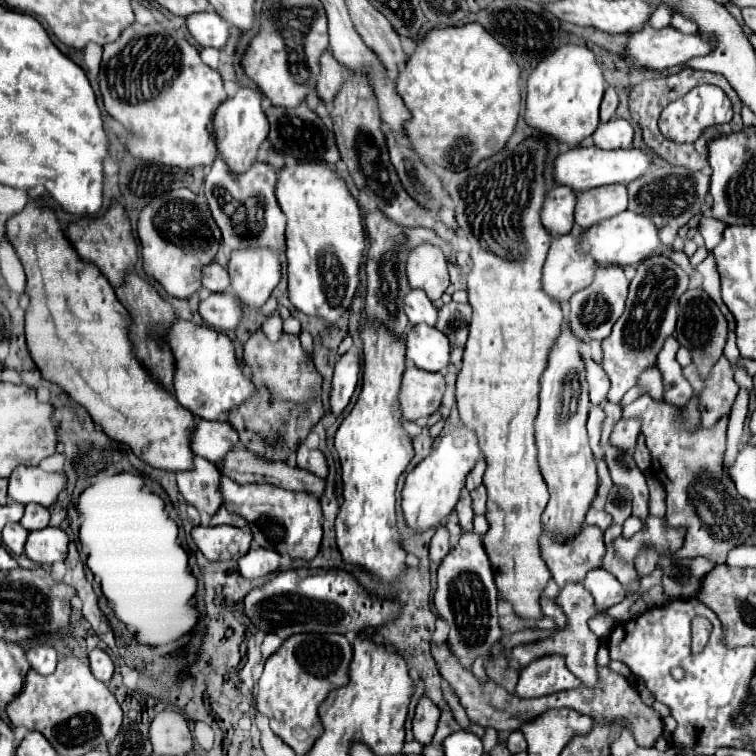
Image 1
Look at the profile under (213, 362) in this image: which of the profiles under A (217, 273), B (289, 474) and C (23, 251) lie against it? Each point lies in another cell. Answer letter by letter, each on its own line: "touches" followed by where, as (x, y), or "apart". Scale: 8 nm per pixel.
A: apart
B: apart
C: touches (180, 403)

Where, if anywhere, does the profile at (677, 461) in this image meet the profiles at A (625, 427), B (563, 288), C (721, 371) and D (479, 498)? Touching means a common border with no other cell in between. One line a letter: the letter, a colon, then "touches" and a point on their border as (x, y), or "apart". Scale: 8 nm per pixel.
A: touches (636, 418)
B: apart
C: touches (713, 424)
D: apart

